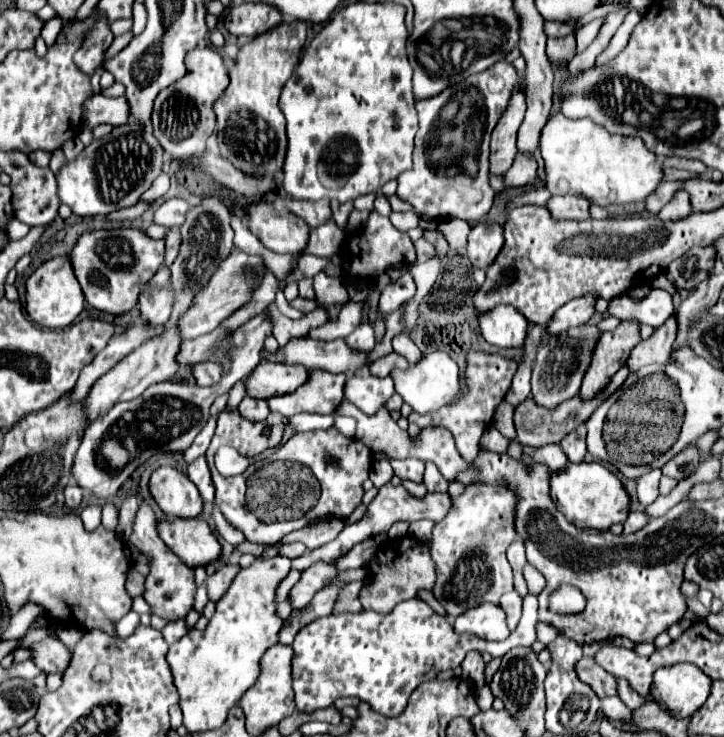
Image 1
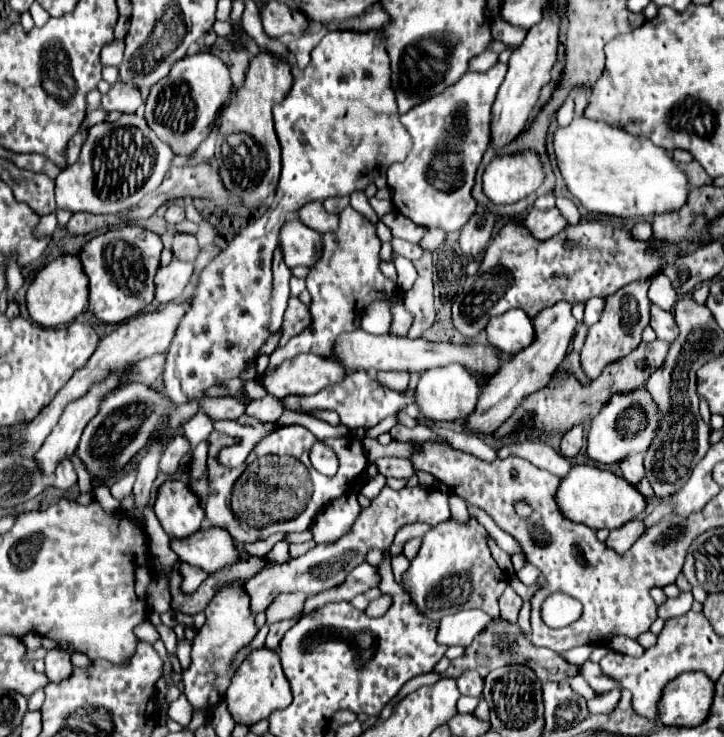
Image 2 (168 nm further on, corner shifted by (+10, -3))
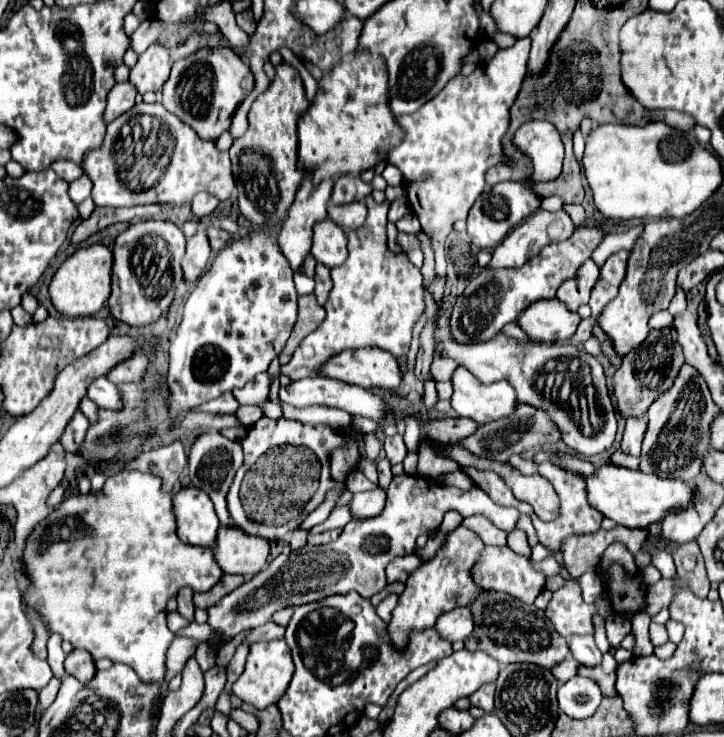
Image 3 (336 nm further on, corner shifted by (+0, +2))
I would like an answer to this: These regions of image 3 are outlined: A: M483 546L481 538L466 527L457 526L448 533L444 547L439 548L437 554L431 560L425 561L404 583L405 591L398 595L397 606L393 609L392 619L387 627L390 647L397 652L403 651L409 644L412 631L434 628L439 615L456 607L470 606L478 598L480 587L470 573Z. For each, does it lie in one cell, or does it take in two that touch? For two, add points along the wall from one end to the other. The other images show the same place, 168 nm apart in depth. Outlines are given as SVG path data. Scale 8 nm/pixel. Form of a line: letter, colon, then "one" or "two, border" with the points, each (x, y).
A: one

